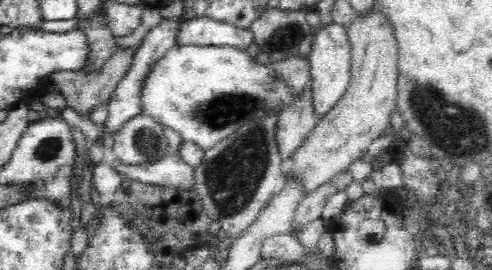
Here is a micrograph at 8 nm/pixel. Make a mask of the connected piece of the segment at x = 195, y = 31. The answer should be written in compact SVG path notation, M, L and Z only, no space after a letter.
M191 16L179 28L178 43L212 45L245 51L254 42L251 30L242 29L208 16Z

